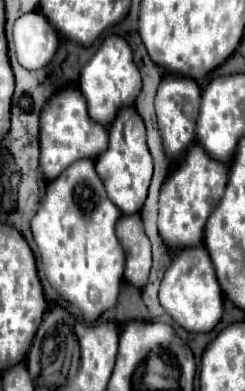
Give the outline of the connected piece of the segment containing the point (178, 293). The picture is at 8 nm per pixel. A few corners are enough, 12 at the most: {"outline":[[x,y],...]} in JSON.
{"outline":[[203,247],[183,249],[159,301],[191,333],[213,331],[223,295]]}

